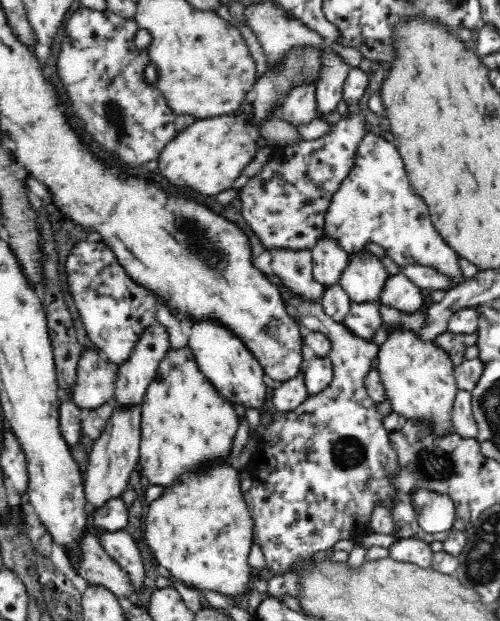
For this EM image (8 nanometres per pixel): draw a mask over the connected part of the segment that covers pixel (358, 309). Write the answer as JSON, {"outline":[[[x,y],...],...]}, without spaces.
{"outline":[[[352,302],[342,323],[351,334],[371,342],[372,335],[383,326],[380,305],[379,302]]]}

